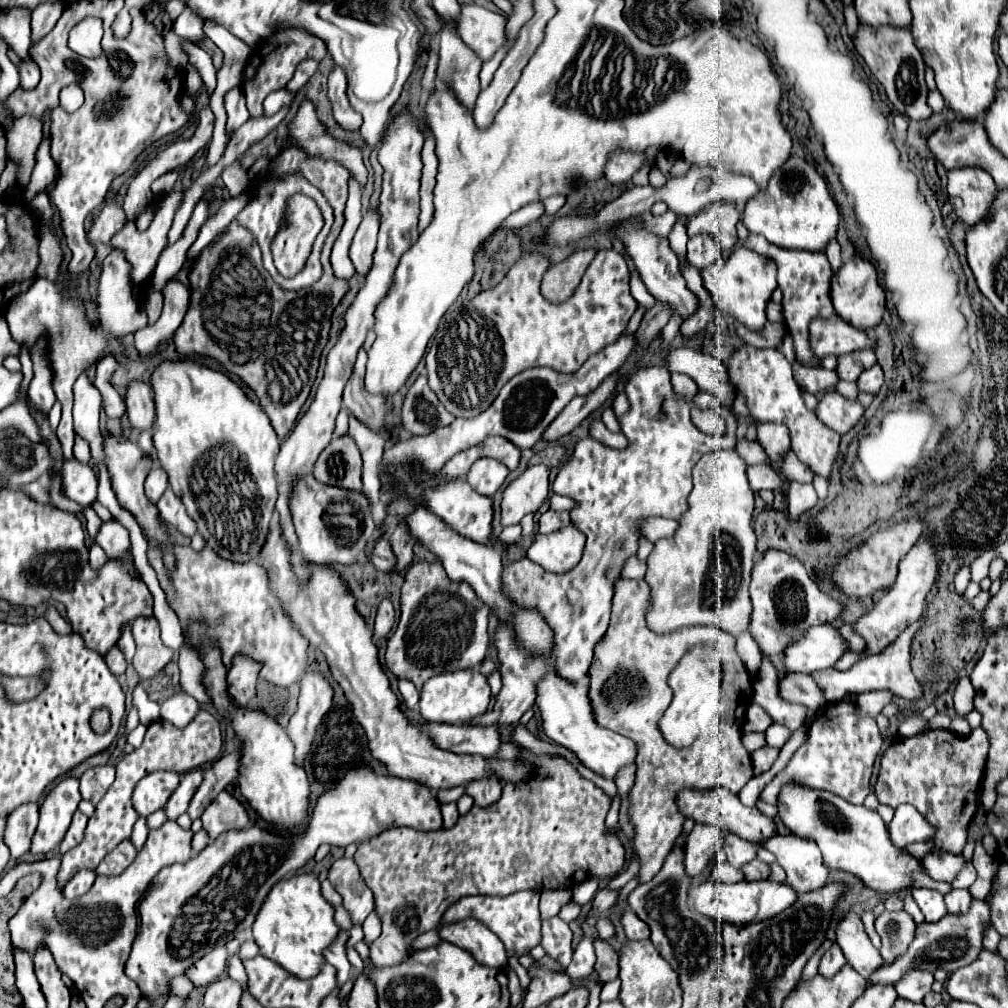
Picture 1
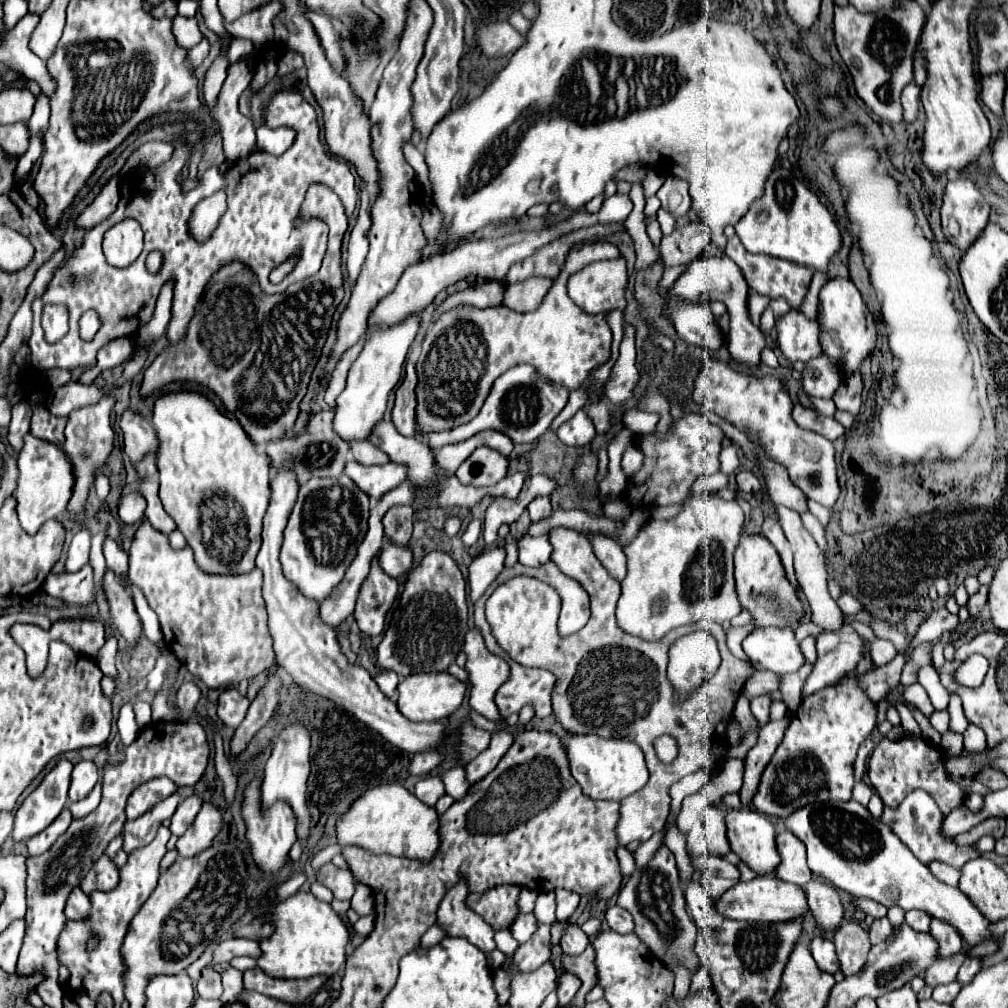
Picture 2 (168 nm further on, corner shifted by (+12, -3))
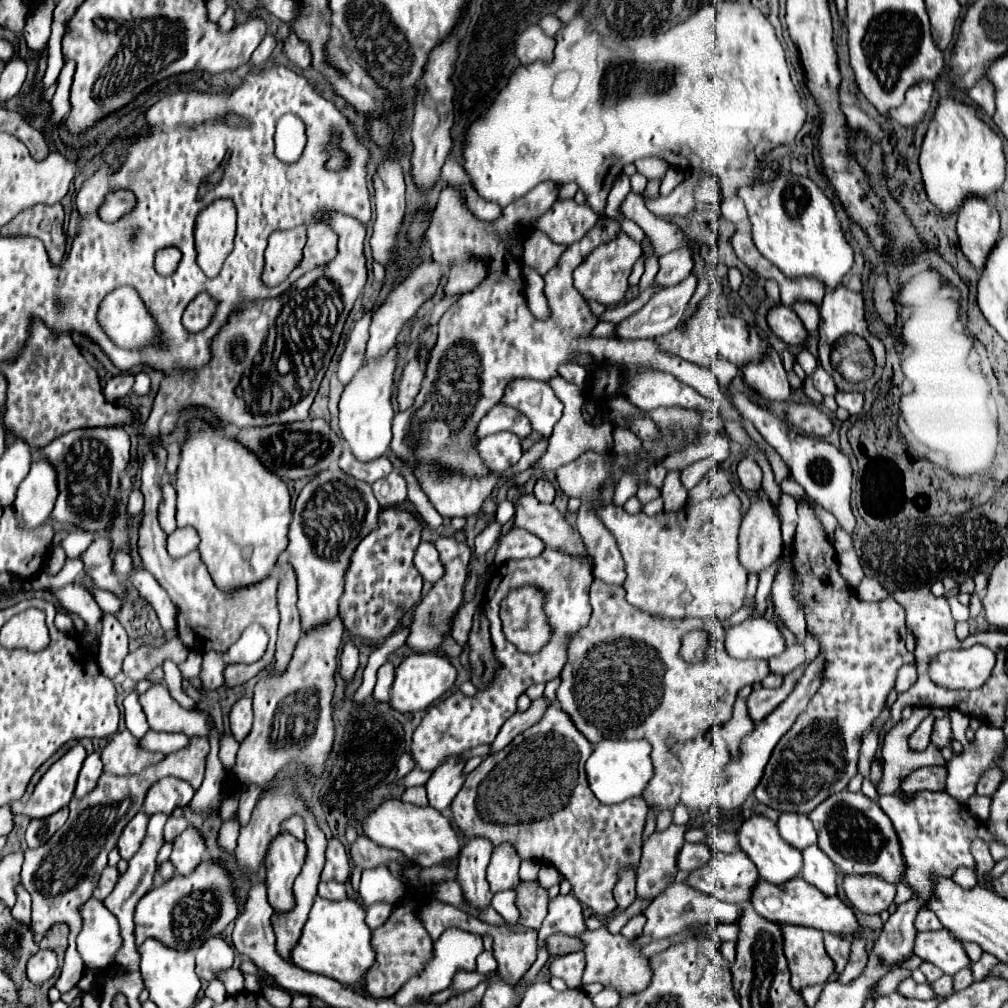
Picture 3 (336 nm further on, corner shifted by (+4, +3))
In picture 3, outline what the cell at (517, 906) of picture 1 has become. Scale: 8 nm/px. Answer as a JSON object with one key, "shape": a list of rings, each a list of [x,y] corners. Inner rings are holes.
{"shape":[[[499,844],[493,850],[489,868],[487,868],[487,880],[491,884],[491,892],[511,890],[515,884],[519,884],[519,854],[511,844]]]}

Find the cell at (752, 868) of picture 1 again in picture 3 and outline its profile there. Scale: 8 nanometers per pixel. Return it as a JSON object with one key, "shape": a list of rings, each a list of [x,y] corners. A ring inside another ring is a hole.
{"shape":[[[685,842],[677,854],[677,868],[693,872],[693,868],[701,868],[701,864],[705,864],[705,860],[709,860],[711,854],[713,850],[707,844]]]}

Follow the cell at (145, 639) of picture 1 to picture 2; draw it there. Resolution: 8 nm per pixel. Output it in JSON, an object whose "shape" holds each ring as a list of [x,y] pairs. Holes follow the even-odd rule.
{"shape":[[[107,570],[105,578],[103,578],[103,586],[105,586],[105,594],[109,600],[111,616],[115,620],[117,630],[127,640],[127,644],[131,648],[135,648],[139,644],[139,640],[143,638],[143,628],[141,628],[141,618],[135,610],[131,594],[117,582],[117,578],[111,570]]]}

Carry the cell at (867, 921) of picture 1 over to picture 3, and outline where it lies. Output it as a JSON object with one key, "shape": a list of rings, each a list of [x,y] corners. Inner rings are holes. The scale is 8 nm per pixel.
{"shape":[[[857,936],[853,940],[853,948],[851,948],[851,960],[847,964],[847,968],[839,974],[839,982],[841,984],[851,984],[855,978],[859,978],[863,974],[867,966],[867,952],[865,952],[865,940],[861,936]]]}

